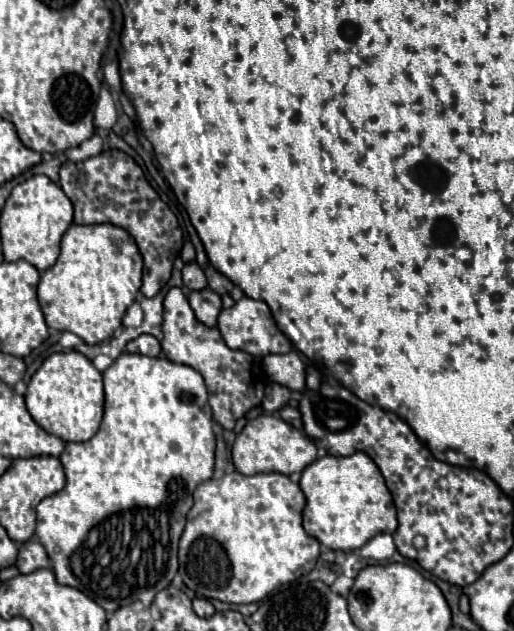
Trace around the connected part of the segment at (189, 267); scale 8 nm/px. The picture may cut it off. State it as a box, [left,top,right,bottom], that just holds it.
[183,262,207,290]

